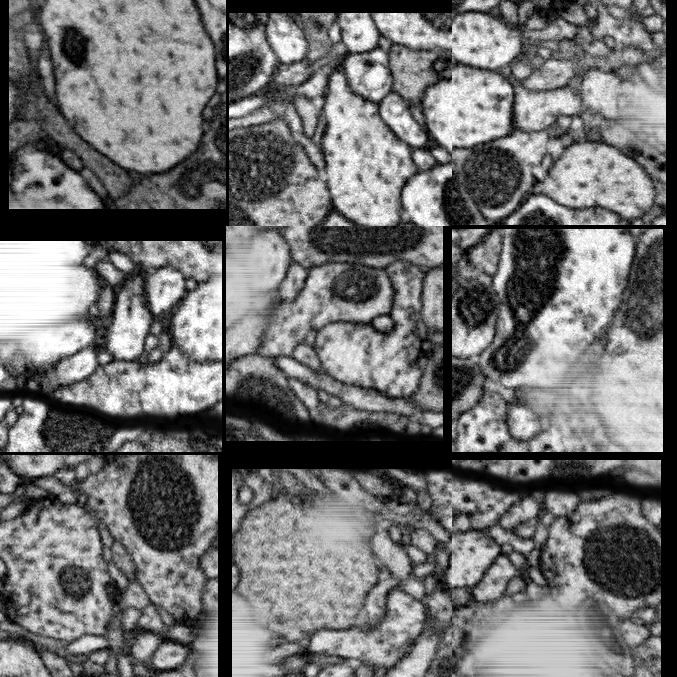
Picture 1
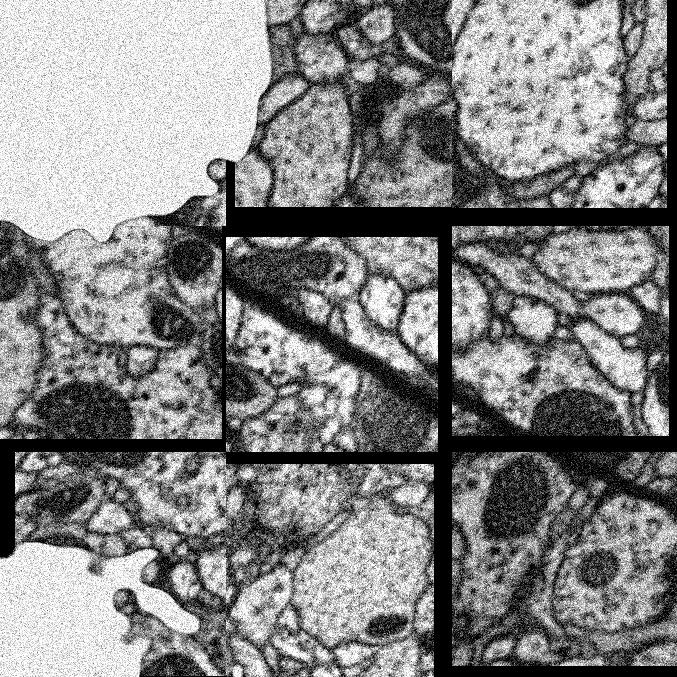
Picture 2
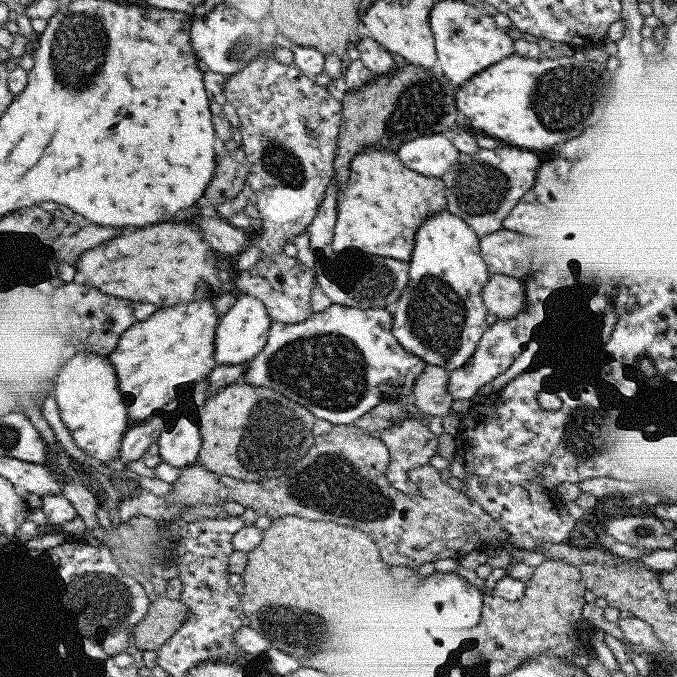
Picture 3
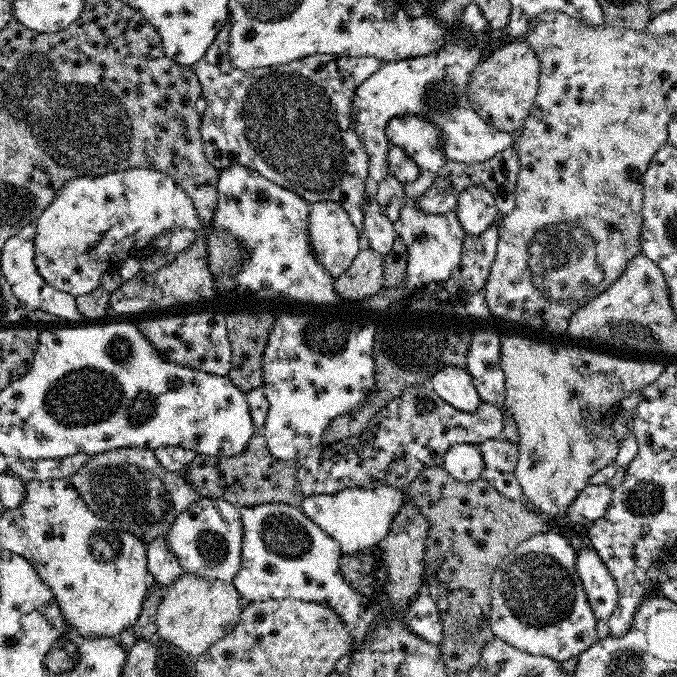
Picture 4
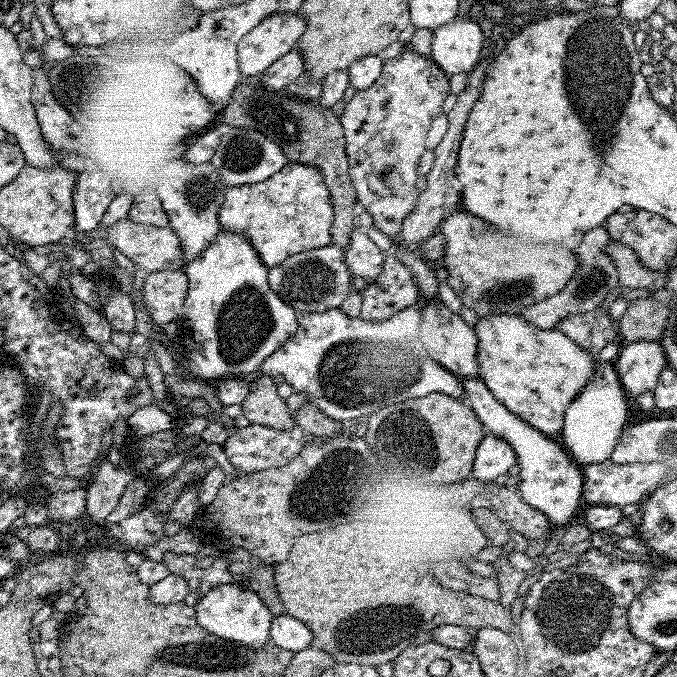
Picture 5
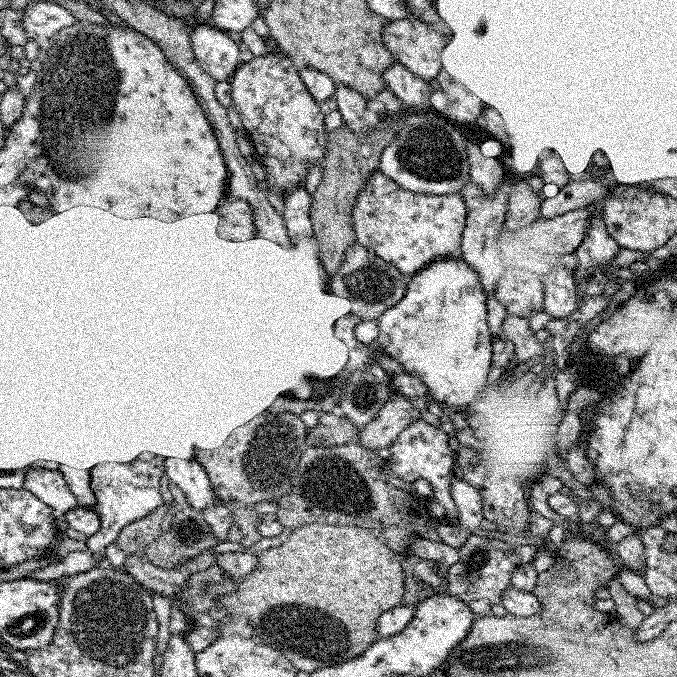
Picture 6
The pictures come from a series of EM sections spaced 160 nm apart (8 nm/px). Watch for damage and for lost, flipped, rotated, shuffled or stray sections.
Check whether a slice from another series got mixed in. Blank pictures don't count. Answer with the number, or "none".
4

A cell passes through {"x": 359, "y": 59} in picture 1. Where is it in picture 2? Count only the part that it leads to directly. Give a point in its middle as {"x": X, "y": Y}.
{"x": 320, "y": 58}

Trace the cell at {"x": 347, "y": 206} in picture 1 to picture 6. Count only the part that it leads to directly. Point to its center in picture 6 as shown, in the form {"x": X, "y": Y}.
{"x": 409, "y": 230}

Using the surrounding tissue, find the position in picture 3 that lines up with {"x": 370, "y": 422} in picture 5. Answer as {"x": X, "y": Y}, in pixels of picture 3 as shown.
{"x": 306, "y": 422}

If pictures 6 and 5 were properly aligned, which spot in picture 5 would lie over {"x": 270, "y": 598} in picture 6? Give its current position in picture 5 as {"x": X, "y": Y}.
{"x": 406, "y": 598}

